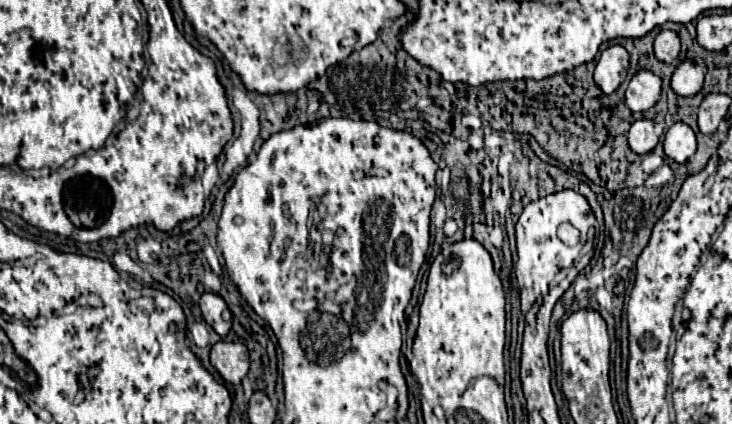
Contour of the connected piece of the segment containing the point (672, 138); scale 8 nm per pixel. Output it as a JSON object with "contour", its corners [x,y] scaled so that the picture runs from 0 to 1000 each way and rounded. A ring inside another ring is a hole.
{"contour":[[[928,288],[928,292],[919,292],[911,316],[908,316],[908,363],[922,377],[925,387],[936,387],[952,354],[952,330],[949,330],[949,316],[947,307]]]}

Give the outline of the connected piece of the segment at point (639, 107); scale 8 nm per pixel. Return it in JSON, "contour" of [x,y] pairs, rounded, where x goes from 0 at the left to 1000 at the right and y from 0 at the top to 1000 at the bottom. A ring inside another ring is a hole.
{"contour":[[[876,165],[865,179],[857,222],[854,222],[854,245],[859,250],[862,264],[884,264],[898,245],[903,231],[903,184],[895,179],[892,170]]]}

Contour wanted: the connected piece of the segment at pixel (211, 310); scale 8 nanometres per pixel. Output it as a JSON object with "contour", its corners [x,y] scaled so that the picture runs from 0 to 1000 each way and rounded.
{"contour":[[[277,693],[272,708],[275,736],[277,736],[277,755],[299,788],[299,792],[310,792],[316,778],[316,731],[310,726],[310,717],[305,712],[305,703],[299,693]]]}

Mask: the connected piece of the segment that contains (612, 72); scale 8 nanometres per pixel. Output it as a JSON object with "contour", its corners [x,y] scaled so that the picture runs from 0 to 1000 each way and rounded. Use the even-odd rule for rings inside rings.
{"contour":[[[832,108],[824,118],[816,156],[813,156],[813,193],[824,212],[824,222],[840,217],[848,193],[857,184],[859,165],[859,127],[851,108]]]}

